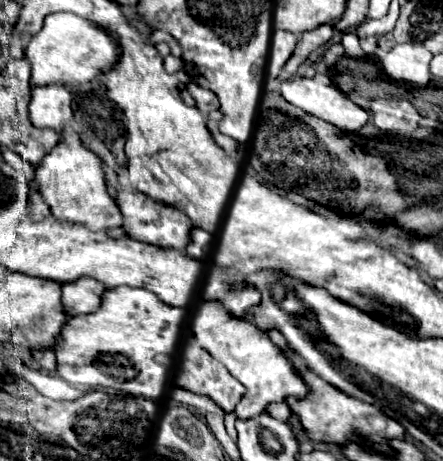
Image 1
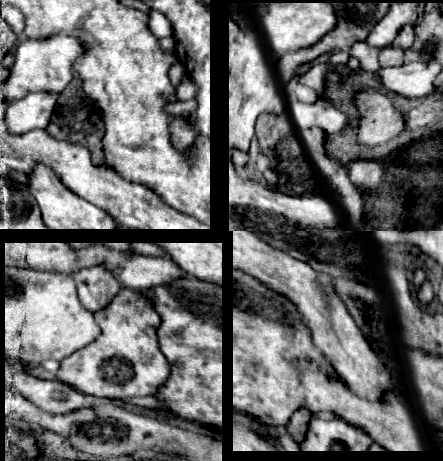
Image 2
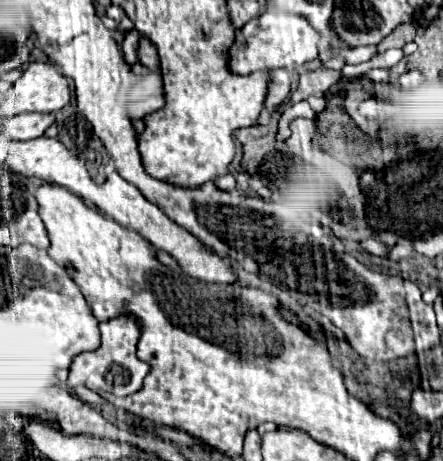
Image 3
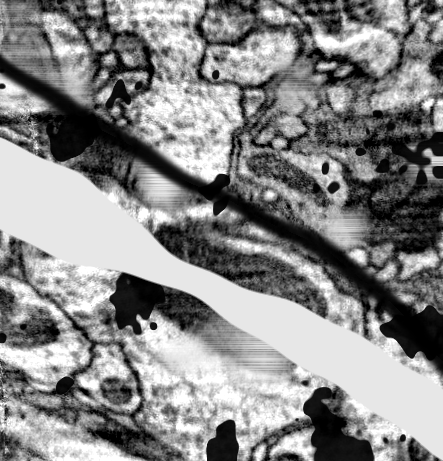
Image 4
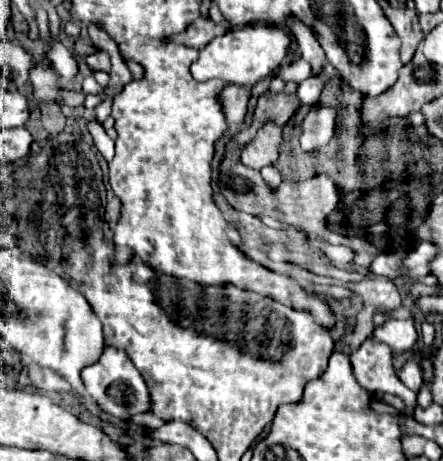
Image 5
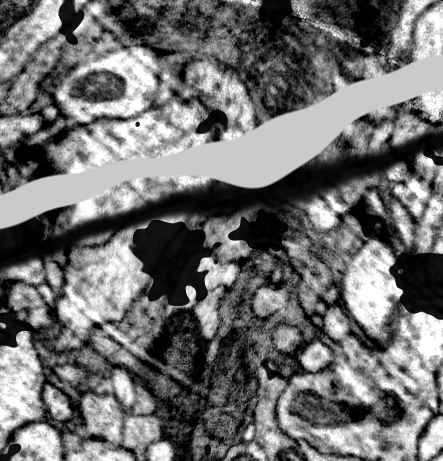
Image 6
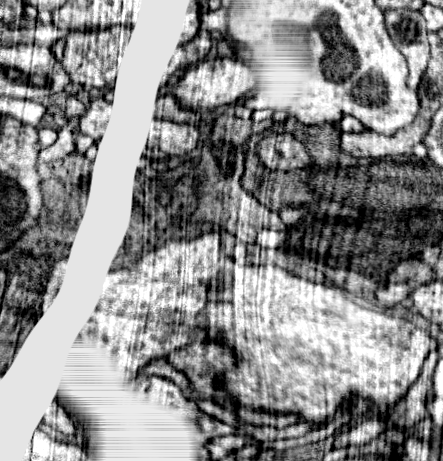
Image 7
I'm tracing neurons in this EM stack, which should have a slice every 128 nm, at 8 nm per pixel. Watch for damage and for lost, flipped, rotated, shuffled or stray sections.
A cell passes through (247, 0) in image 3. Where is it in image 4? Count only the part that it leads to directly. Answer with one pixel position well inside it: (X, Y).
(226, 23)

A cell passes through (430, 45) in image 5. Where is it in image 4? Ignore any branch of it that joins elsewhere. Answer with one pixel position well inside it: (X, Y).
(442, 29)

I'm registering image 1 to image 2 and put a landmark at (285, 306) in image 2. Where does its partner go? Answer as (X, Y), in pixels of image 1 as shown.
(225, 322)

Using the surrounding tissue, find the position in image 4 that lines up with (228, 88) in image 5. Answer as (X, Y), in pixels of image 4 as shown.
(224, 93)

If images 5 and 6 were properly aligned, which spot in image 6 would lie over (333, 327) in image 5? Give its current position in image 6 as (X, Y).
(84, 300)

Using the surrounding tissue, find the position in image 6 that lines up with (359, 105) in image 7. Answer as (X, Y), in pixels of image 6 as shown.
(295, 377)

